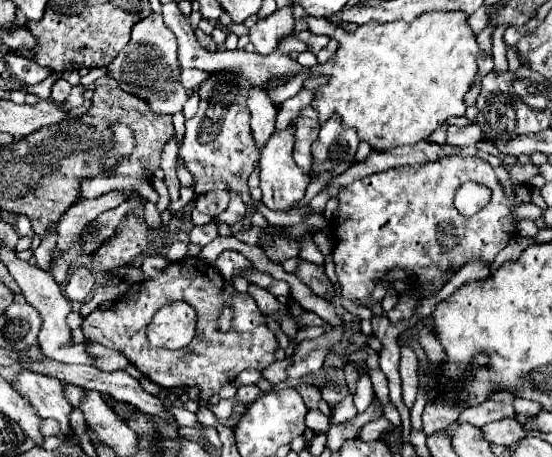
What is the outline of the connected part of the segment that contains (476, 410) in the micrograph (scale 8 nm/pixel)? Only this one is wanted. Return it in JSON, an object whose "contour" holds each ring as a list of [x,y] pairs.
{"contour":[[[483,401],[479,405],[471,405],[467,407],[461,417],[459,417],[459,423],[471,423],[475,427],[483,427],[491,421],[499,421],[503,417],[515,417],[515,411],[513,411],[513,403],[507,403],[507,401]]]}

